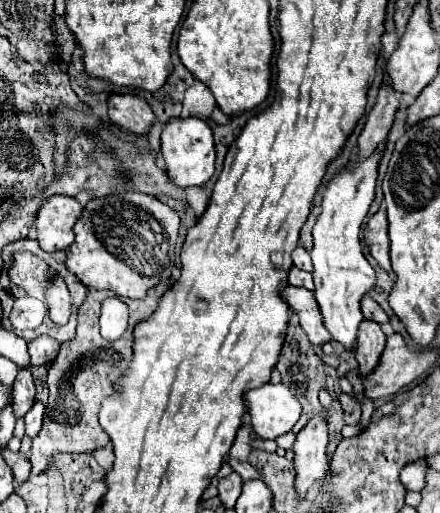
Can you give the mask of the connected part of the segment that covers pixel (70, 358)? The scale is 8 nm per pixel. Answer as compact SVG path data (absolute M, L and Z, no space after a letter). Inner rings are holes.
M166 278L158 286L150 288L144 298L126 300L126 304L130 308L128 330L124 332L124 336L120 340L114 340L114 342L104 340L98 330L100 304L108 294L100 292L100 290L88 292L84 304L78 308L76 338L62 344L58 358L52 362L52 366L48 370L46 382L50 388L50 398L46 404L42 430L34 438L34 444L30 450L32 474L46 470L46 464L48 464L48 458L52 456L52 452L92 452L92 450L102 448L110 442L110 438L106 438L106 432L102 430L102 426L98 426L98 406L102 406L102 398L106 394L110 394L110 382L120 376L120 358L130 358L130 354L132 354L132 330L134 330L136 322L156 310L158 298L170 286L172 286L172 280Z

